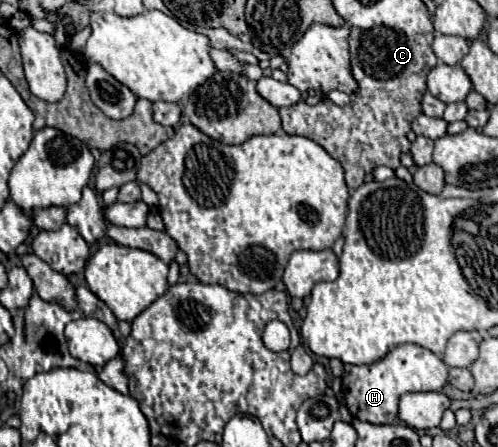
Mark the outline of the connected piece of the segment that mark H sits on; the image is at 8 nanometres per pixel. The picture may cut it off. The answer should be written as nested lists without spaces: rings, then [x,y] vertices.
[[[399,345],[385,359],[371,365],[345,365],[343,395],[345,405],[353,417],[373,425],[391,425],[397,421],[399,395],[409,391],[441,391],[447,383],[447,365],[419,345]]]

